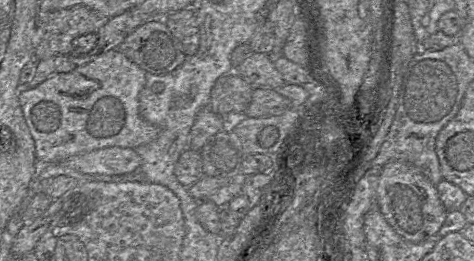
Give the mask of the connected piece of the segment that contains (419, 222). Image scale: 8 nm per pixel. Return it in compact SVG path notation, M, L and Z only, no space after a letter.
M391 161L384 165L376 189L376 202L392 229L414 244L435 236L447 216L436 185L419 168L403 161Z

